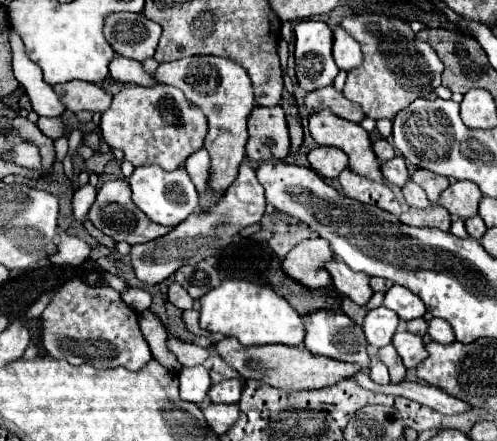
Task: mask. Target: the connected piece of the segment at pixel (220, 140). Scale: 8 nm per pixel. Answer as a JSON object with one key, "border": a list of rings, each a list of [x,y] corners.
{"border":[[[199,55],[199,57],[185,57],[185,59],[179,59],[179,61],[171,61],[171,63],[163,63],[157,67],[155,71],[155,79],[159,83],[165,83],[165,85],[173,85],[177,89],[181,89],[185,93],[185,97],[195,103],[207,117],[209,121],[209,131],[207,131],[207,137],[205,137],[205,149],[209,151],[211,155],[211,167],[209,167],[209,187],[207,187],[207,193],[205,197],[199,201],[199,209],[201,211],[207,211],[209,207],[215,205],[215,201],[223,195],[223,189],[227,189],[235,179],[237,179],[237,173],[239,173],[239,165],[245,157],[245,143],[247,143],[247,117],[251,113],[251,109],[255,107],[255,95],[253,95],[253,85],[251,85],[251,79],[247,75],[247,71],[231,61],[231,59],[225,59],[225,57],[215,57],[215,55]]]}

